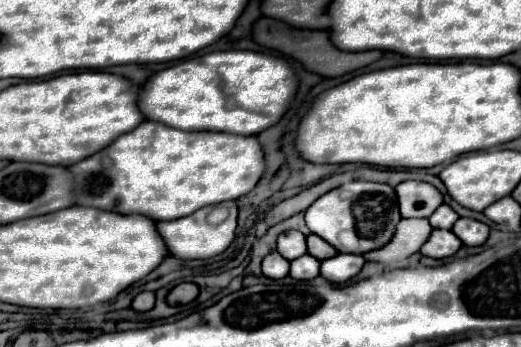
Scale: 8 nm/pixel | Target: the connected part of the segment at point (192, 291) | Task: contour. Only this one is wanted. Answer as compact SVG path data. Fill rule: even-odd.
M180 283L168 293L168 303L170 305L186 305L198 297L198 285L194 283Z

